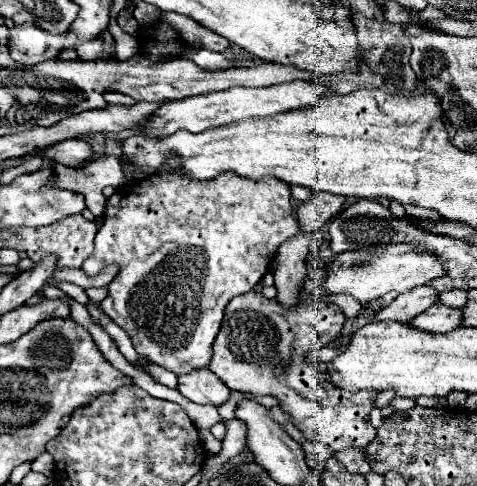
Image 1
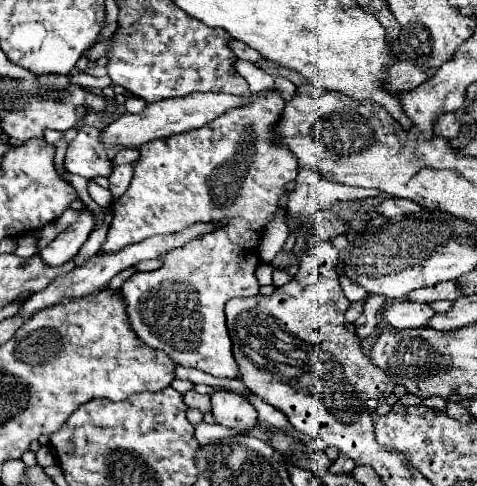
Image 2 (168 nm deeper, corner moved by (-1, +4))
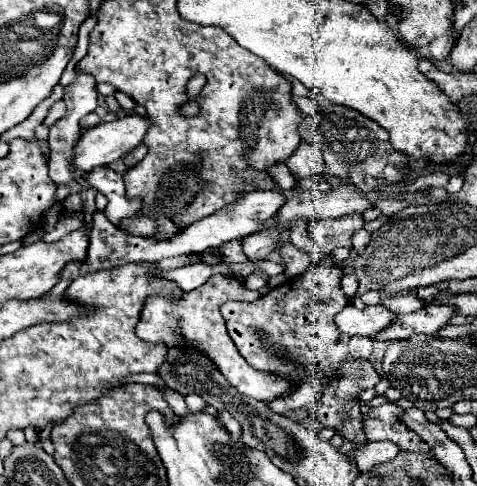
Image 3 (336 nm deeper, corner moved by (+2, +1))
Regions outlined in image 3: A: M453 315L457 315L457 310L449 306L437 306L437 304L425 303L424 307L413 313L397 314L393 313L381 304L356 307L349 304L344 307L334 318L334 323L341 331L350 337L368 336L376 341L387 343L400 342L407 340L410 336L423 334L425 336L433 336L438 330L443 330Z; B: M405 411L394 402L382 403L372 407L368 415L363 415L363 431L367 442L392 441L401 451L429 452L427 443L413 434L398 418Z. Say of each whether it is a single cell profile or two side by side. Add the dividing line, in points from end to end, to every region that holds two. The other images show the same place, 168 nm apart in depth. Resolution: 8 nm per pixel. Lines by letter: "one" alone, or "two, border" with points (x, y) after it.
A: two, border (398, 315), (384, 328), (370, 336)
B: one

